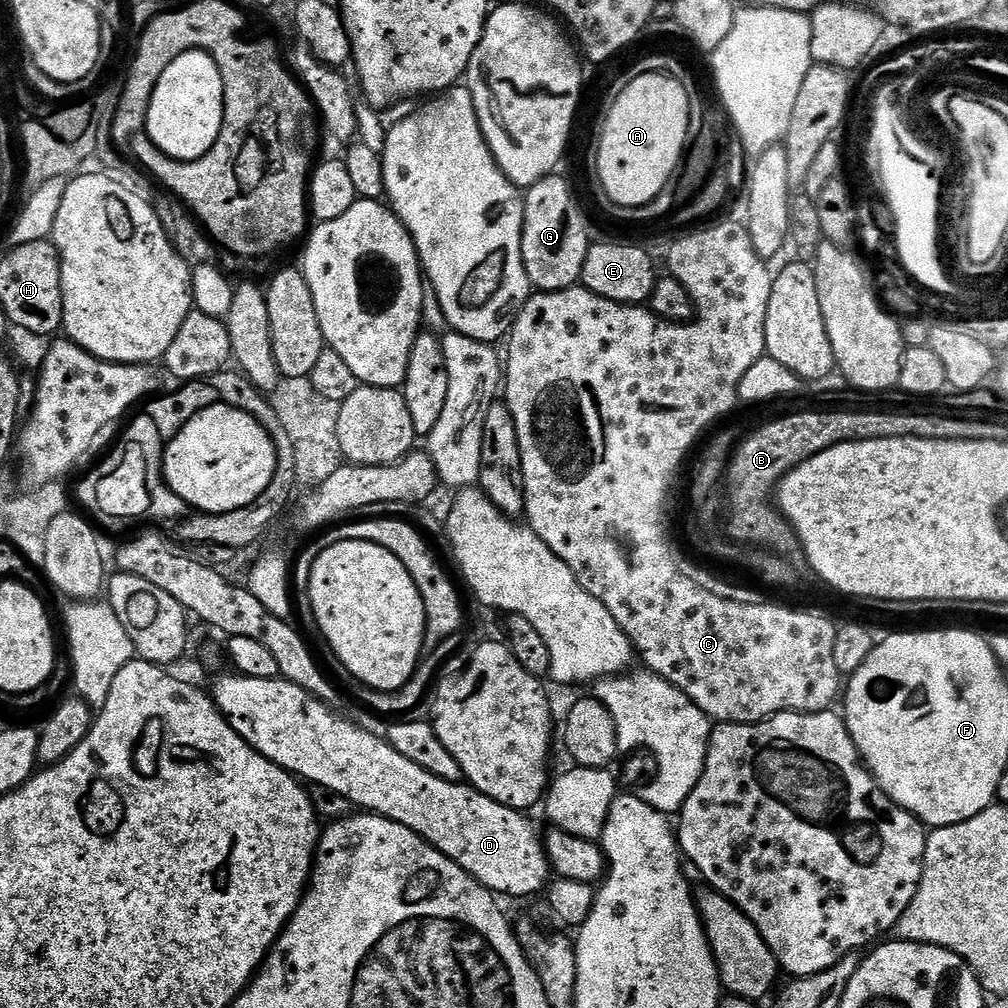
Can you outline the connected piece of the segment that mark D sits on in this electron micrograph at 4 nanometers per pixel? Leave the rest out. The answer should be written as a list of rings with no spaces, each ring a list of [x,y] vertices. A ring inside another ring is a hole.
[[[231,675],[218,677],[216,685],[211,685],[210,695],[228,725],[267,760],[285,768],[309,785],[317,784],[318,787],[357,804],[360,807],[357,809],[365,813],[384,816],[406,826],[433,848],[437,848],[443,856],[450,858],[459,868],[466,870],[466,874],[470,874],[493,894],[501,897],[532,896],[535,892],[543,893],[547,889],[550,883],[550,865],[548,855],[544,852],[544,841],[541,833],[536,833],[535,826],[524,817],[527,815],[523,811],[494,802],[467,782],[455,784],[434,778],[434,774],[422,770],[422,766],[414,766],[410,758],[402,758],[402,754],[398,754],[398,750],[394,750],[394,746],[390,746],[383,735],[375,736],[374,733],[343,720],[328,705],[315,700],[309,692],[302,690],[297,684],[291,684],[289,680]]]

